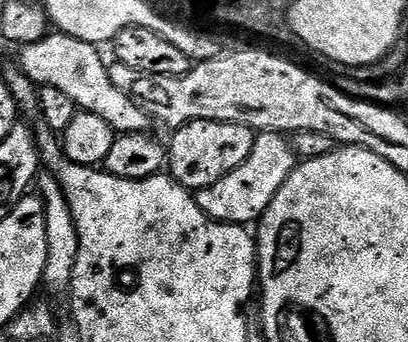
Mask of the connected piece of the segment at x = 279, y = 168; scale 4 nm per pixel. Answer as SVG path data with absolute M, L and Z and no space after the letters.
M257 132L253 137L251 154L247 154L243 166L235 166L231 174L219 178L219 182L211 186L196 189L197 205L211 220L218 220L224 224L256 225L267 210L271 198L279 194L279 186L287 182L294 167L292 143L282 133Z

